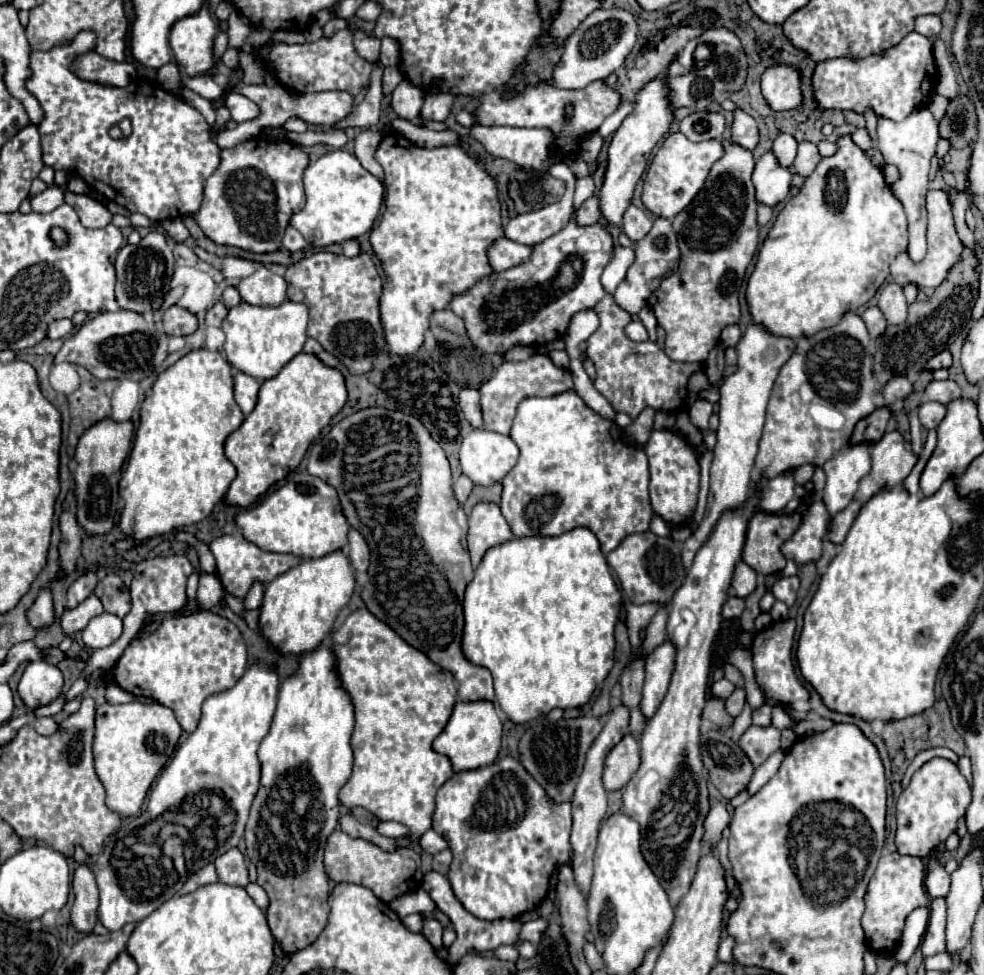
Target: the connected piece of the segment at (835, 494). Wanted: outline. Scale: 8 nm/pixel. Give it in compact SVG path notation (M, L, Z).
M846 446L822 468L826 472L822 500L826 504L830 518L834 518L854 500L854 494L860 486L860 478L864 478L870 470L870 446Z

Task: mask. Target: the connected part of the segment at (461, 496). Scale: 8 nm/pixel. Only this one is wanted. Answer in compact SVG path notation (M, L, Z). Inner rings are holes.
M464 474L454 482L454 494L456 494L456 498L460 500L460 504L464 504L464 500L468 498L468 494L470 494L472 488L474 488L472 480L470 480L468 476L464 476Z

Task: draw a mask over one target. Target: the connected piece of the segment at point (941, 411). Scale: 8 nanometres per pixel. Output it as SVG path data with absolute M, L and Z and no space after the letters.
M922 402L920 404L920 422L926 430L936 428L946 414L946 406L940 402Z

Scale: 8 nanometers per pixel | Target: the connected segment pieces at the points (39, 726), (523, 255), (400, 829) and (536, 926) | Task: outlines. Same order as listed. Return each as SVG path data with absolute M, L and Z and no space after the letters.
M36 718L34 720L34 730L42 736L52 736L58 730L58 724L52 718Z
M500 238L492 244L492 248L488 250L490 256L490 266L494 272L504 272L512 266L518 266L520 262L528 262L528 258L532 256L532 248L512 242L508 238Z
M380 822L380 826L376 828L382 836L388 836L388 838L394 838L394 840L400 840L400 838L406 838L410 836L410 830L408 826L400 824L400 822Z
M538 918L538 920L532 920L532 922L524 922L522 924L522 930L518 934L518 940L516 940L516 946L522 944L522 942L532 942L532 944L538 944L540 942L540 936L542 932L546 930L548 922L544 918Z

